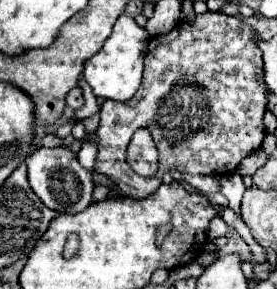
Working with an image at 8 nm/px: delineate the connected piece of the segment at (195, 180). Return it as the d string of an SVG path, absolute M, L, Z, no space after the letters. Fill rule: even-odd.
M185 176L185 182L189 182L191 186L199 188L203 192L209 192L209 194L219 192L219 178L217 176Z

